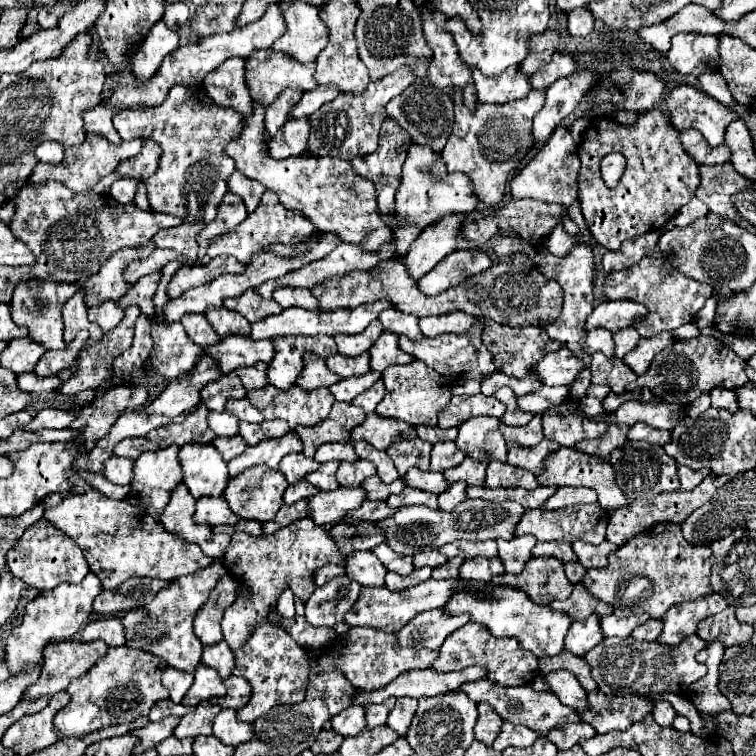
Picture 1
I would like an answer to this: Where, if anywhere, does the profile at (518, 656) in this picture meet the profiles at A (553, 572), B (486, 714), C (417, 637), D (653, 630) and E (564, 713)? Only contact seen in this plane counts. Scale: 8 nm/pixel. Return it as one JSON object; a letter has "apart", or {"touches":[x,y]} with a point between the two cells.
{"A":"apart","B":"apart","C":{"touches":[451,633]},"D":"apart","E":{"touches":[505,685]}}

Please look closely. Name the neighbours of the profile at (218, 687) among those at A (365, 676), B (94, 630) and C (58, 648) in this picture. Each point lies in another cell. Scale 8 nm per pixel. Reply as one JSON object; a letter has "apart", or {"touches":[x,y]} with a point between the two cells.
{"A":"apart","B":"apart","C":"apart"}

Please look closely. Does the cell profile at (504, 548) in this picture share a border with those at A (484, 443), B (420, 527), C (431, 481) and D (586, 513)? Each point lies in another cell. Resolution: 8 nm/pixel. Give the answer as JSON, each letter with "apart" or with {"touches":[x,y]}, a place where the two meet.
{"A":"apart","B":{"touches":[505,539]},"C":"apart","D":{"touches":[527,534]}}

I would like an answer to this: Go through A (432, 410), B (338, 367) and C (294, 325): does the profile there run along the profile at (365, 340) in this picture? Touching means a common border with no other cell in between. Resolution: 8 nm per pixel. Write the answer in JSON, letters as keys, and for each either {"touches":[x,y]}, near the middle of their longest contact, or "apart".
{"A":"apart","B":{"touches":[349,355]},"C":{"touches":[358,332]}}

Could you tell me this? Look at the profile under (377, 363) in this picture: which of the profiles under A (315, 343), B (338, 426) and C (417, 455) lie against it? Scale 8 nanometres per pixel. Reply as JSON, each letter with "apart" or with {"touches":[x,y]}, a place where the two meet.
{"A":"apart","B":"apart","C":"apart"}

